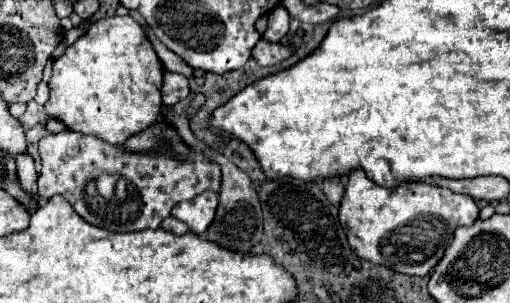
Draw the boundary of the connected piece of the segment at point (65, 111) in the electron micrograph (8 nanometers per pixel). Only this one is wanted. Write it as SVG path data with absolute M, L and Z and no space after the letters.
M113 16L97 20L81 40L71 44L61 58L53 62L53 76L49 80L51 96L45 104L45 112L51 118L61 120L69 130L99 136L109 144L123 144L129 136L143 132L159 120L161 110L161 78L163 66L145 38L143 28L131 16Z

